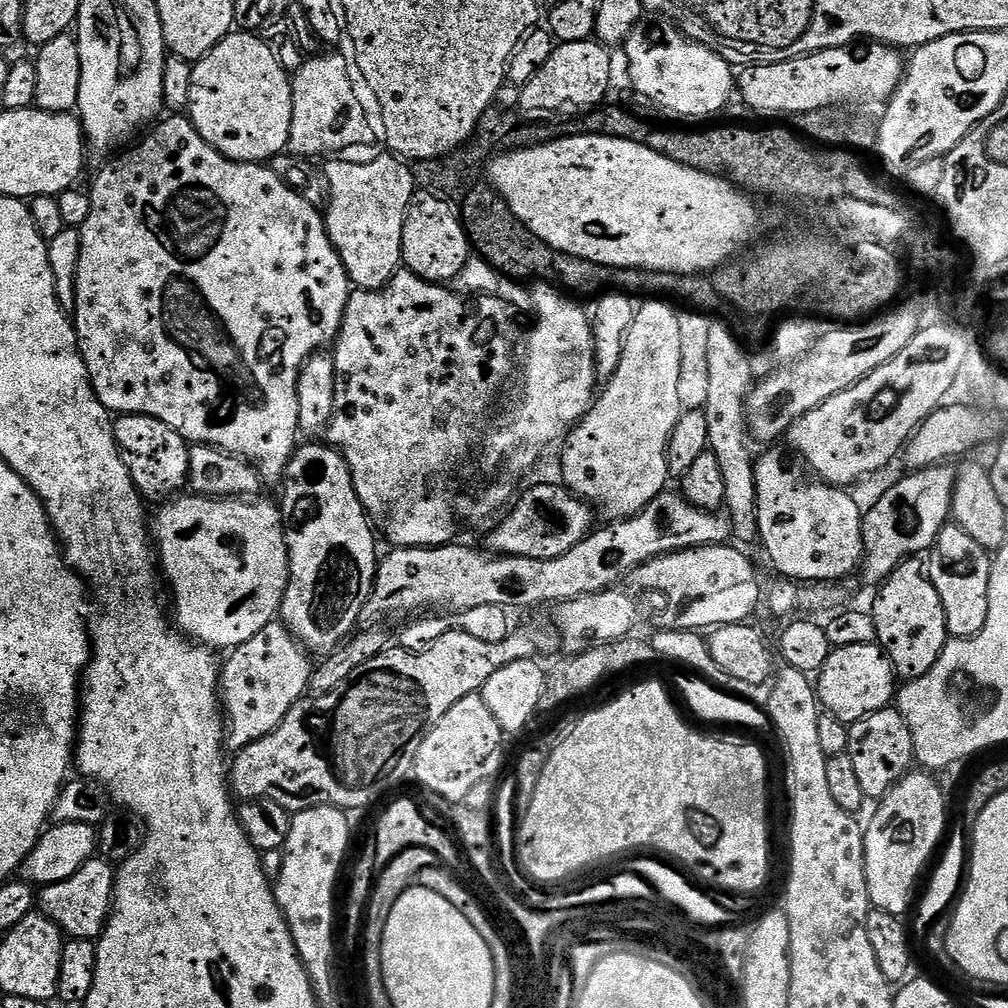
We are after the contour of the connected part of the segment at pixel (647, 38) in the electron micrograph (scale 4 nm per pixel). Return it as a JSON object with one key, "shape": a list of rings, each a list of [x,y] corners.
{"shape":[[[642,18],[624,41],[622,51],[628,59],[628,80],[642,99],[657,104],[662,111],[669,112],[672,116],[681,116],[684,120],[696,120],[692,122],[711,121],[708,119],[718,115],[727,106],[728,99],[734,96],[733,65],[725,60],[720,52],[718,54],[714,49],[678,34],[664,19],[666,18]]]}

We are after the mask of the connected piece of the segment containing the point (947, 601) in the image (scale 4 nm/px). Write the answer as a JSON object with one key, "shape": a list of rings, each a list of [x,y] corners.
{"shape":[[[955,522],[945,524],[926,556],[926,575],[942,598],[949,637],[970,638],[986,626],[988,613],[988,583],[993,557],[989,549],[980,548]]]}

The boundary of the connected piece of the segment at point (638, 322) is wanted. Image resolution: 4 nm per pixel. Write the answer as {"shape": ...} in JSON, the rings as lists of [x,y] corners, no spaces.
{"shape":[[[648,298],[643,302],[644,305],[641,303],[637,307],[634,322],[624,339],[618,370],[614,370],[587,415],[568,433],[559,449],[559,479],[563,487],[585,504],[593,506],[599,515],[601,512],[608,522],[637,516],[653,498],[669,487],[668,439],[674,434],[674,426],[678,426],[682,415],[680,371],[684,368],[684,336],[680,333],[680,316],[667,299]]]}

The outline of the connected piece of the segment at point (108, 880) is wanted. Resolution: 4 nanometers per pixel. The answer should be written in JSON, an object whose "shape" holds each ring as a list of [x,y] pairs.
{"shape":[[[93,858],[78,870],[78,874],[66,878],[66,882],[54,882],[43,885],[38,892],[38,908],[43,915],[51,918],[58,925],[65,937],[73,940],[96,940],[100,933],[104,931],[104,924],[108,920],[108,915],[112,913],[112,895],[116,889],[117,869],[109,861],[103,858]]]}

